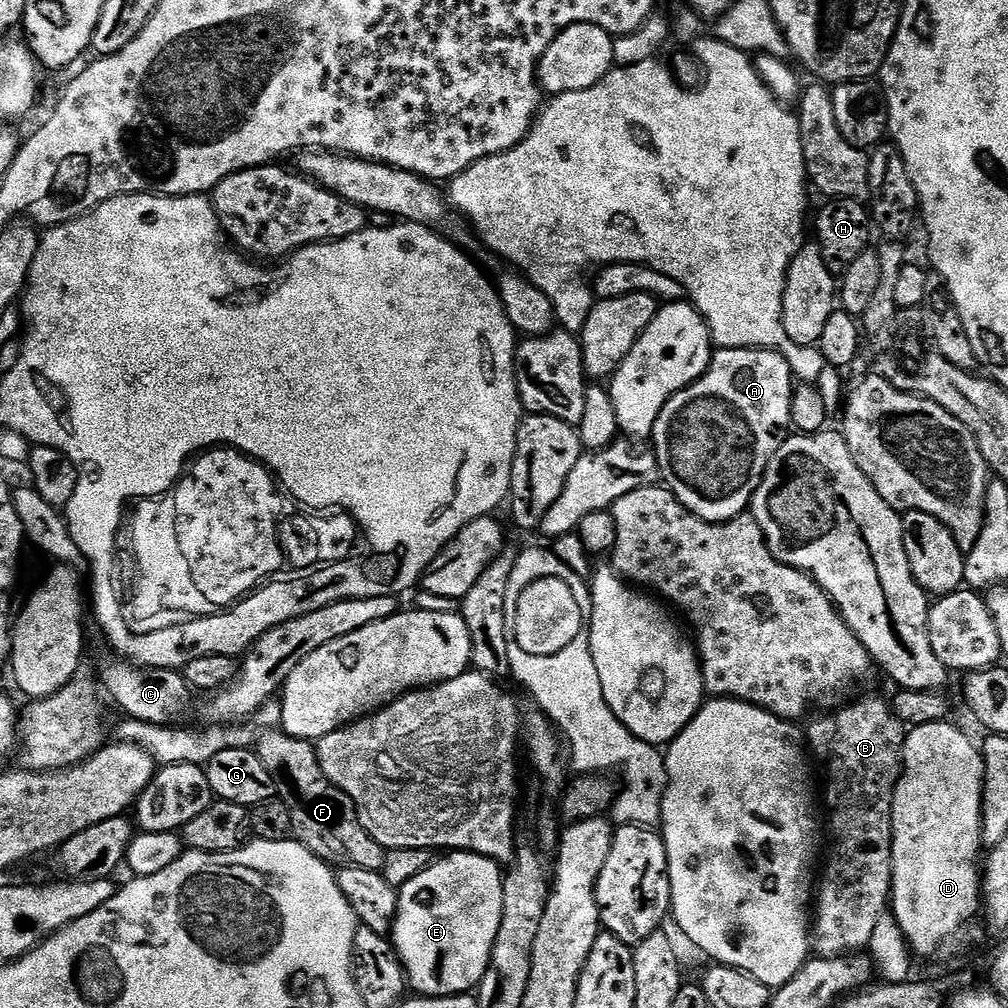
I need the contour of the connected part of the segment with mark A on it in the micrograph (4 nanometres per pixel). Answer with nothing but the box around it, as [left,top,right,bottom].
[650,348,794,524]

